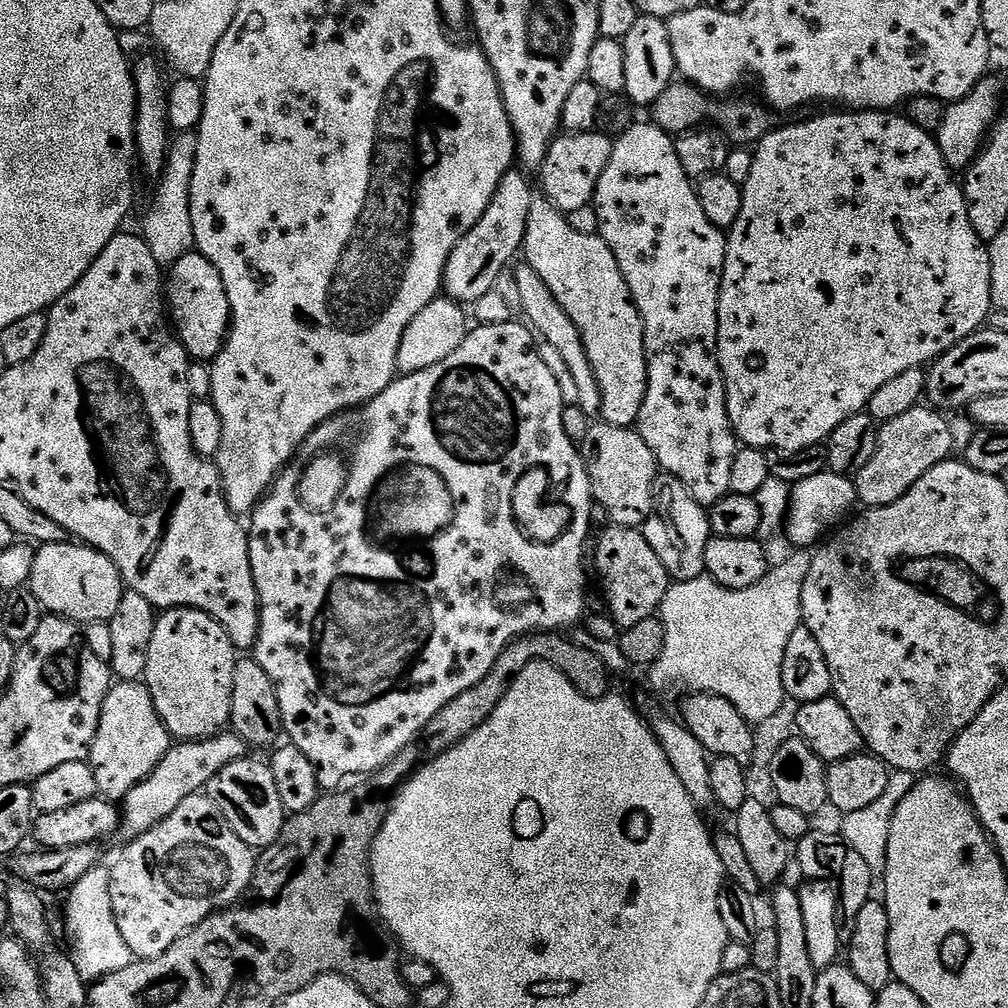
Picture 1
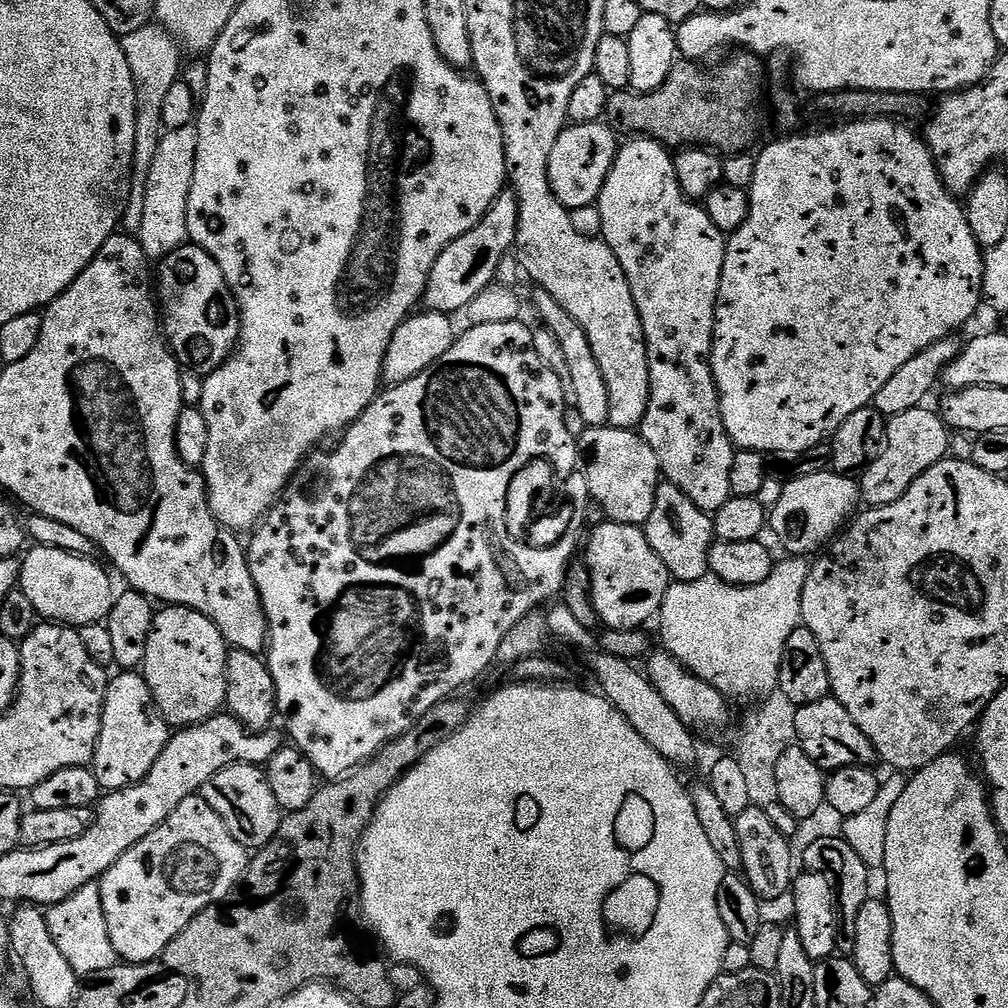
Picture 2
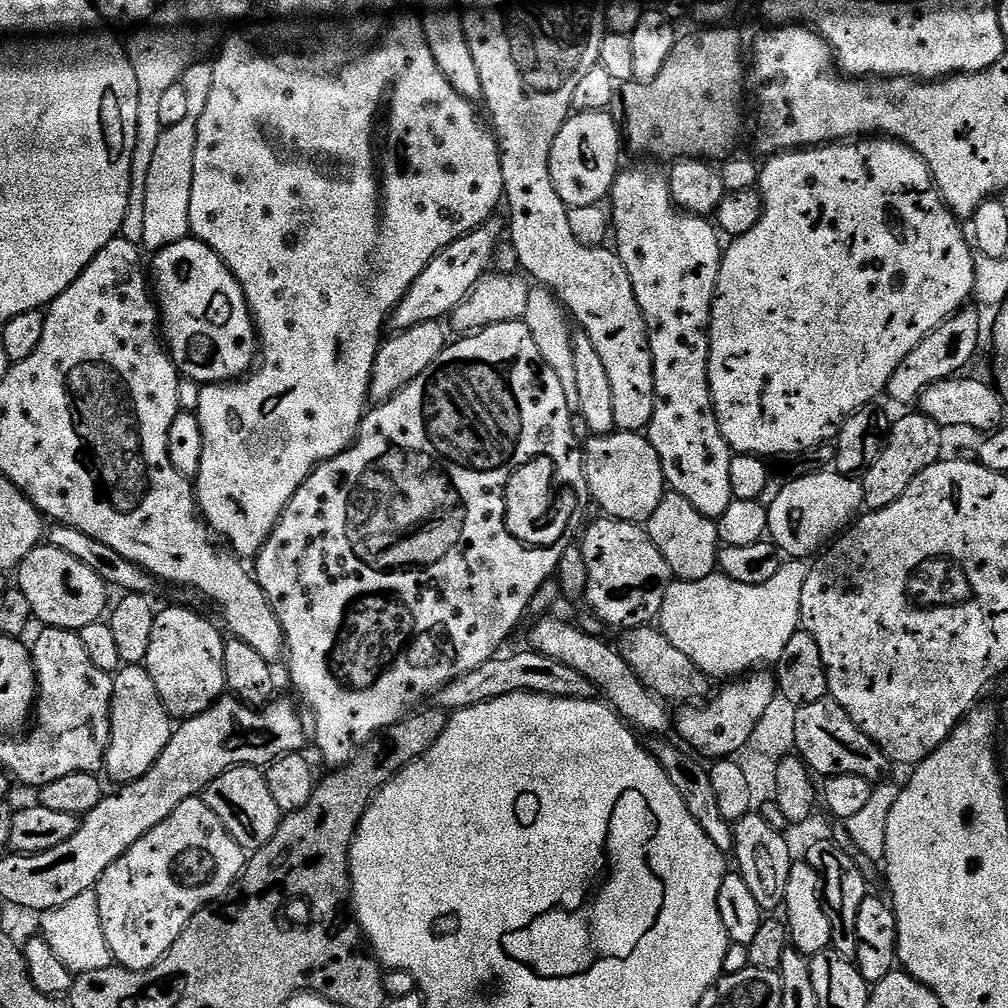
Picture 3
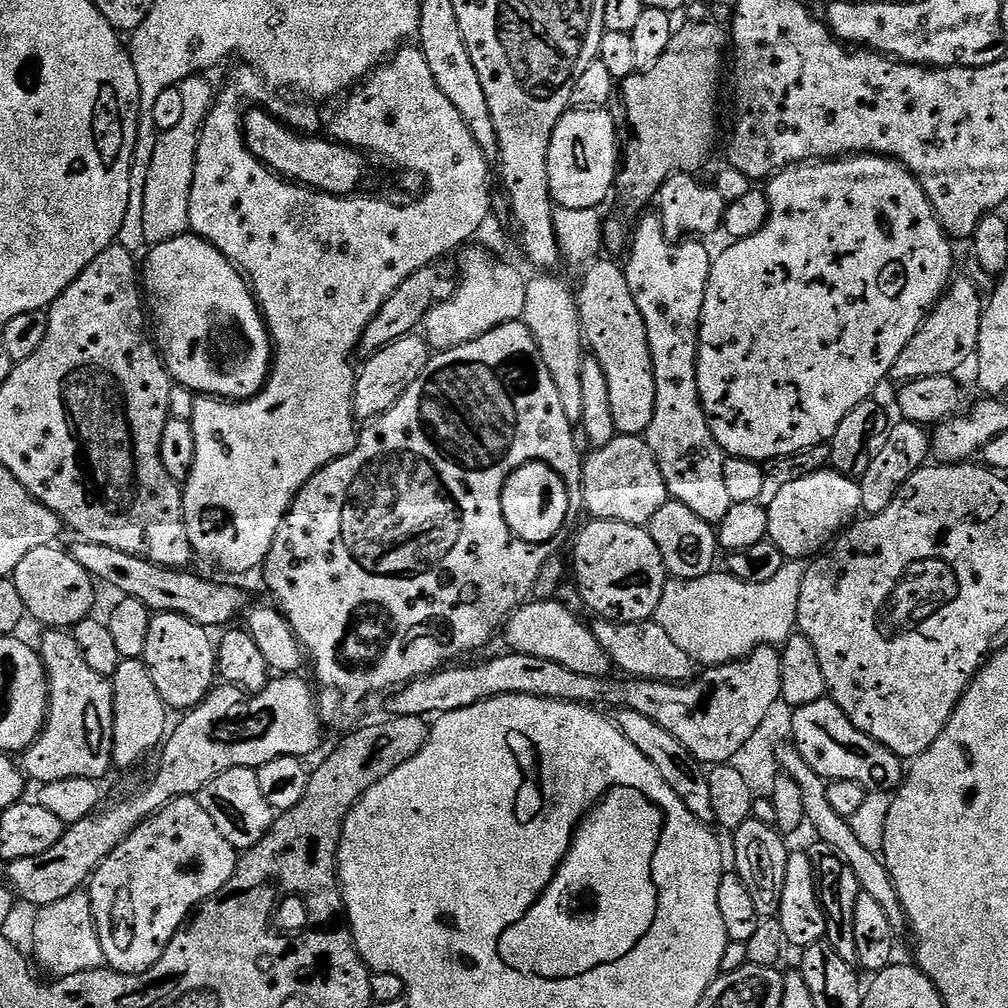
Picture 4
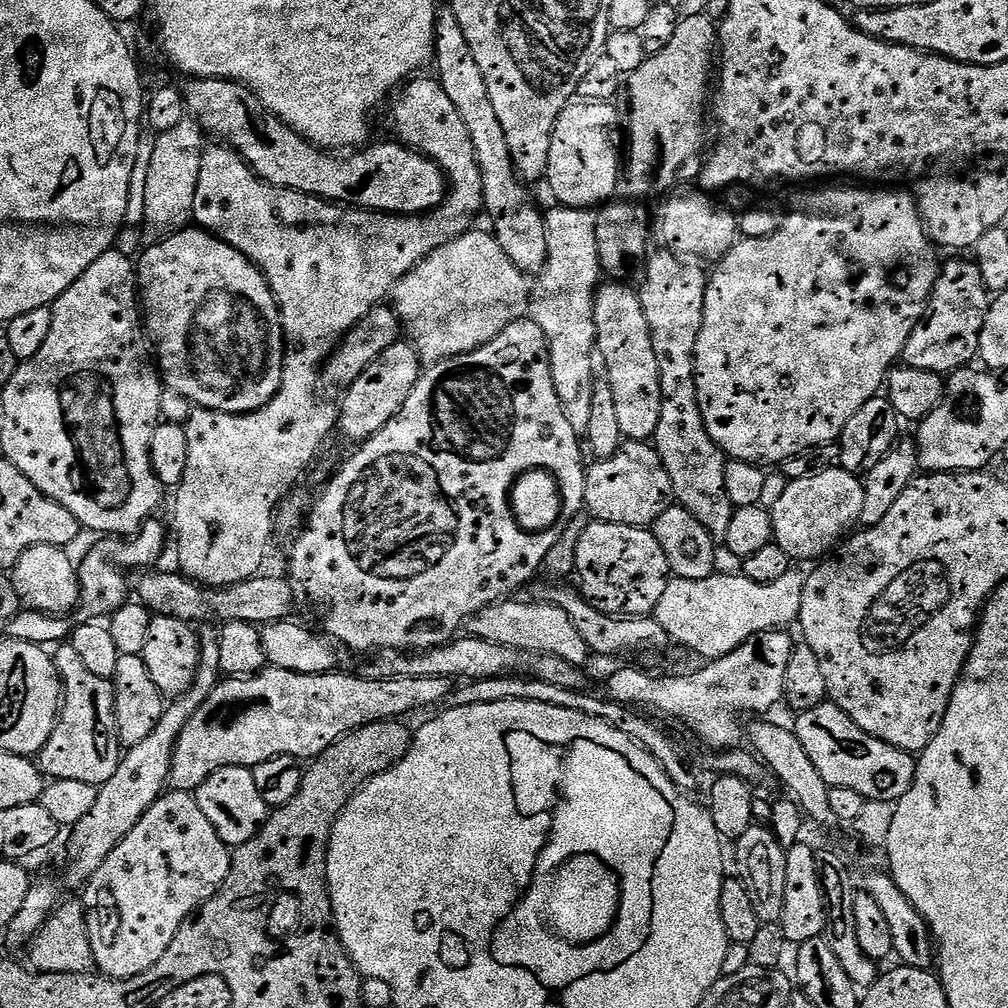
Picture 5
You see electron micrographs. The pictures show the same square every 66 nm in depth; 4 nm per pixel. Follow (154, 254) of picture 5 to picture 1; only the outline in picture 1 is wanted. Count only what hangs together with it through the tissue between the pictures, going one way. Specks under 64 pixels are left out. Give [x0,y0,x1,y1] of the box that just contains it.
[166,250,232,362]

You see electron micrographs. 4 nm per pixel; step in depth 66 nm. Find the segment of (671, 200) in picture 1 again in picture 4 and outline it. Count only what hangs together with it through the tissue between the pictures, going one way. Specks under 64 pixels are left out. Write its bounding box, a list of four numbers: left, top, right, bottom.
[624,215,733,526]

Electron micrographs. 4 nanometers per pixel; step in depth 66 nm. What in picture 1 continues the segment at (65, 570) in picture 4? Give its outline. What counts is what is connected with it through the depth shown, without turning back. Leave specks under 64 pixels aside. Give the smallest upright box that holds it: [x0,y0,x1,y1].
[27,542,126,626]

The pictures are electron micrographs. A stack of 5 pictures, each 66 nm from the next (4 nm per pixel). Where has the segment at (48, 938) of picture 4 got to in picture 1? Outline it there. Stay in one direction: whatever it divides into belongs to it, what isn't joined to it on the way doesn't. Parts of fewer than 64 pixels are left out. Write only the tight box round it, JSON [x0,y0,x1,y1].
[64,867,134,982]

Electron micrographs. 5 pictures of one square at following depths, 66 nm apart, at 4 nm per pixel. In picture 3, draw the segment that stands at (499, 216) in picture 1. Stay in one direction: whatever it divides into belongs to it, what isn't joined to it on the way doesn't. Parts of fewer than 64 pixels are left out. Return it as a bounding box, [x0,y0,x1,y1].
[390,218,505,332]

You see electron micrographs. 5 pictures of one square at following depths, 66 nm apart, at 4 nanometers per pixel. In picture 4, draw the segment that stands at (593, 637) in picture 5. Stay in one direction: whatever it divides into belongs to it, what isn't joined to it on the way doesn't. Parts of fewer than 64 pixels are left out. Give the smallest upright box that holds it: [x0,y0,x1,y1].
[590,618,694,684]

